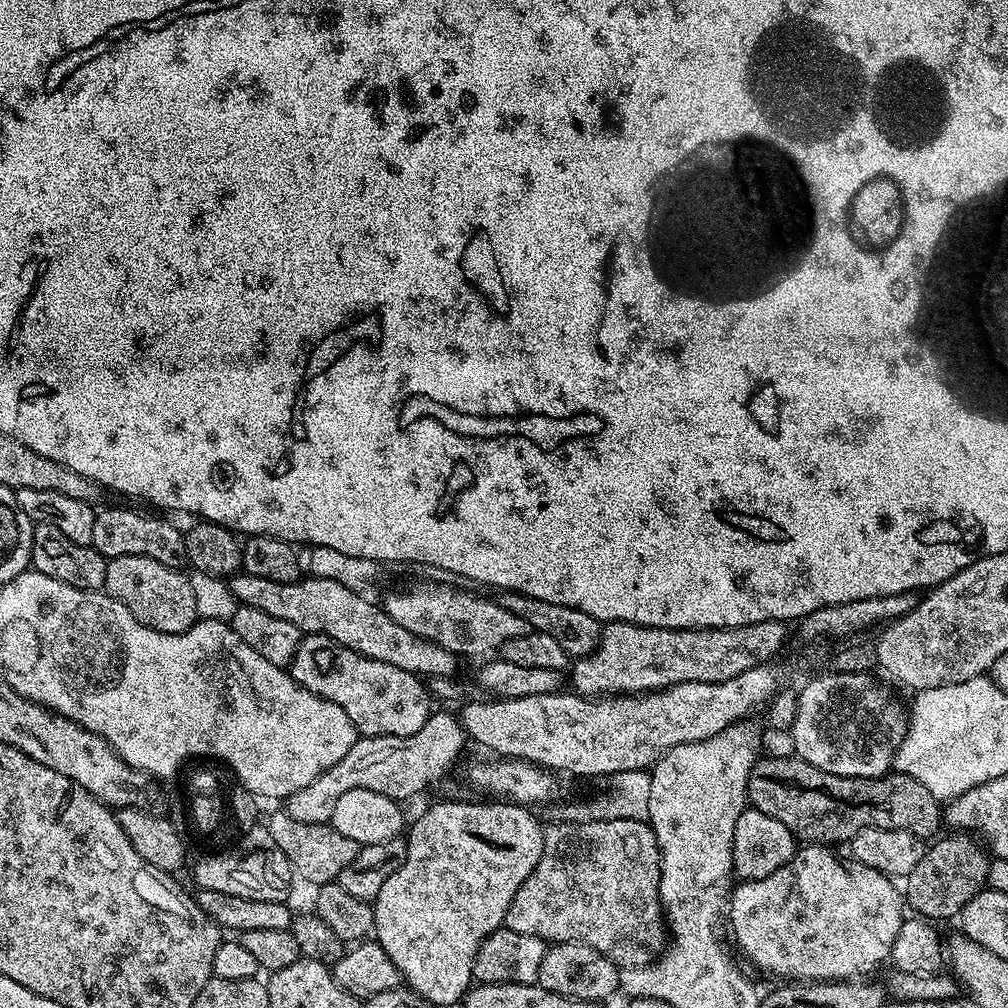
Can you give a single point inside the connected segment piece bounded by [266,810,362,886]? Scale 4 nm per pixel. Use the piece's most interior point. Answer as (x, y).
(316, 852)

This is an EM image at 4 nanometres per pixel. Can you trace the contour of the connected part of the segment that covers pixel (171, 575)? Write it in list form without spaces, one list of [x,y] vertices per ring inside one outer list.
[[[123,556],[108,560],[103,591],[159,632],[184,632],[198,619],[189,577],[181,569],[154,562],[154,558]]]

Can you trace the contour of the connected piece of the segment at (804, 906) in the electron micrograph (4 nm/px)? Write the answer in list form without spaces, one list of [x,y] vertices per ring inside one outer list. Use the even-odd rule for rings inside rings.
[[[800,846],[787,864],[784,864],[774,874],[766,874],[766,878],[745,880],[737,883],[730,893],[730,903],[726,908],[727,923],[732,923],[732,936],[736,939],[738,947],[744,951],[744,956],[756,968],[769,972],[772,976],[789,976],[792,982],[844,982],[849,978],[860,978],[863,972],[868,972],[884,960],[887,961],[892,954],[894,938],[898,938],[898,930],[906,918],[905,897],[899,887],[895,888],[893,877],[883,876],[865,864],[857,864],[851,858],[839,860],[828,846]]]

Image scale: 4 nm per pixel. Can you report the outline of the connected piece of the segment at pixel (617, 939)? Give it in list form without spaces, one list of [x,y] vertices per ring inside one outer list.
[[[630,818],[555,823],[544,828],[542,858],[538,858],[538,866],[534,866],[530,878],[526,878],[526,882],[522,882],[522,886],[518,886],[518,894],[514,894],[514,902],[510,902],[510,910],[506,910],[503,927],[518,930],[518,934],[530,934],[549,945],[580,943],[582,946],[593,947],[594,950],[605,955],[610,962],[616,964],[620,970],[644,968],[647,964],[653,964],[664,953],[670,937],[664,919],[664,907],[660,905],[660,847],[652,825],[648,823],[647,819],[631,820]]]

